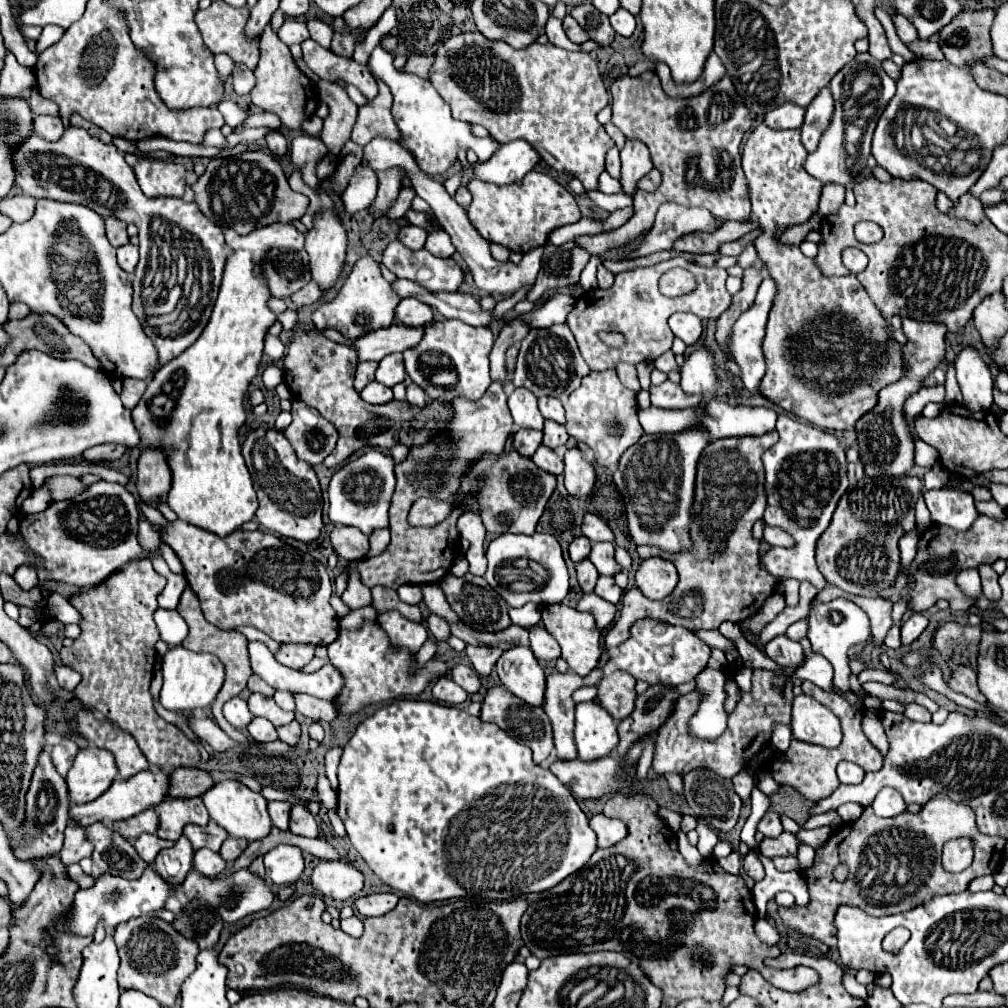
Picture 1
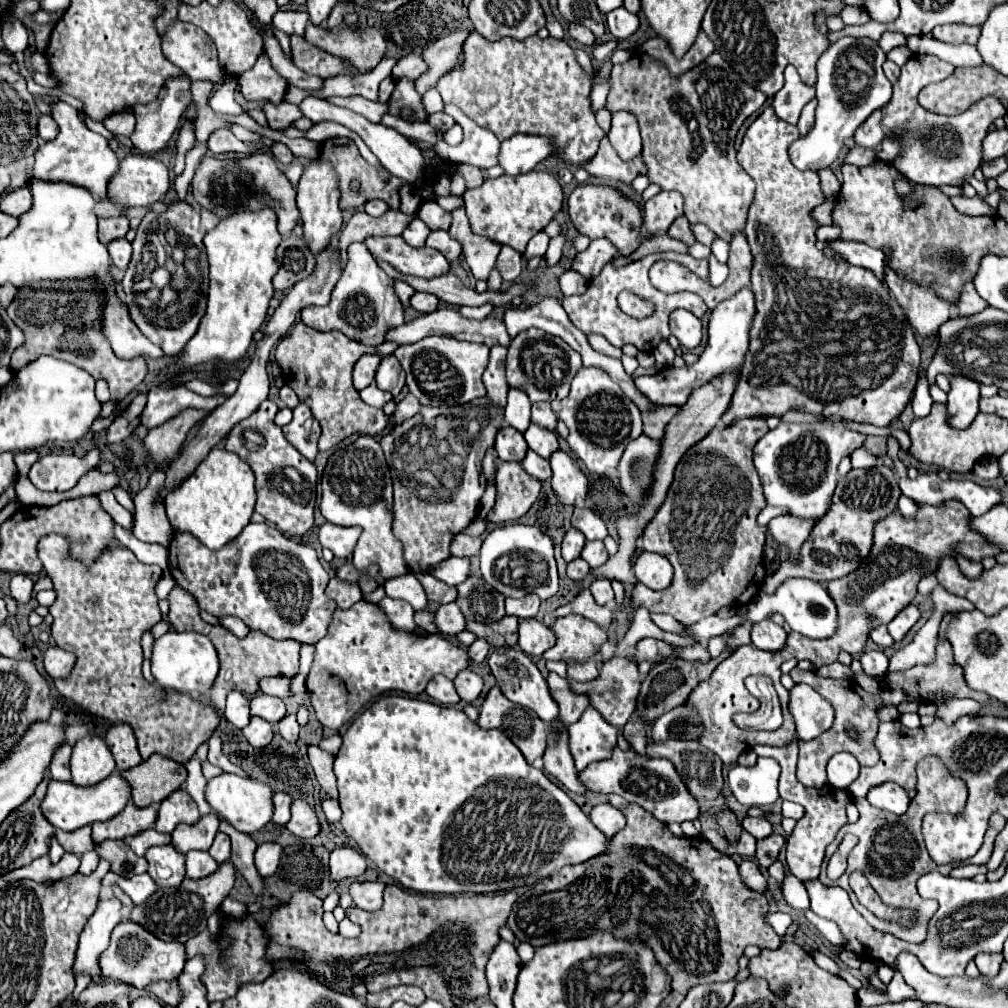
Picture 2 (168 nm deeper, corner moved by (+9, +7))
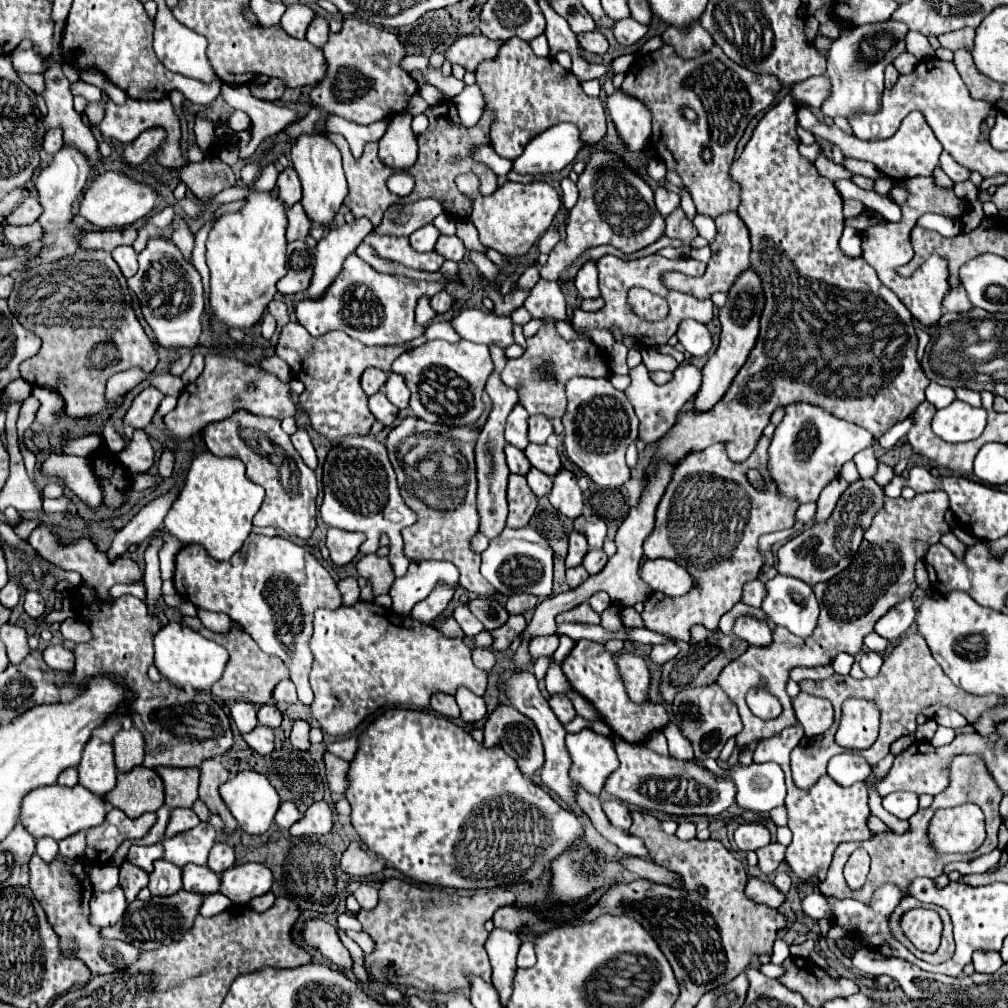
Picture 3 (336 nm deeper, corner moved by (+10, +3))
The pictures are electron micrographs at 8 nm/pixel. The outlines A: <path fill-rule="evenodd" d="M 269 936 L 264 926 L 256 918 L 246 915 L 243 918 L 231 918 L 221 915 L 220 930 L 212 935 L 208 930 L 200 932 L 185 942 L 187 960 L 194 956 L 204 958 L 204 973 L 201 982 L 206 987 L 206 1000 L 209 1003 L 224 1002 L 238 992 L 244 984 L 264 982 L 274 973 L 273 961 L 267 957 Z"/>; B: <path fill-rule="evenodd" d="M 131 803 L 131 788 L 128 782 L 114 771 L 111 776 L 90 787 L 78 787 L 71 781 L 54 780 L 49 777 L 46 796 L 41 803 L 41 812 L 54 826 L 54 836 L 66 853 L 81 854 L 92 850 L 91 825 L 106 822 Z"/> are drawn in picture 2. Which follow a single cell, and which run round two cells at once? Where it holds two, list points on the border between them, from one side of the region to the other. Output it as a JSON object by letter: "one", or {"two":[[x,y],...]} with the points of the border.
{"A":"one","B":{"two":[[90,825],[78,827],[72,831],[55,829]]}}

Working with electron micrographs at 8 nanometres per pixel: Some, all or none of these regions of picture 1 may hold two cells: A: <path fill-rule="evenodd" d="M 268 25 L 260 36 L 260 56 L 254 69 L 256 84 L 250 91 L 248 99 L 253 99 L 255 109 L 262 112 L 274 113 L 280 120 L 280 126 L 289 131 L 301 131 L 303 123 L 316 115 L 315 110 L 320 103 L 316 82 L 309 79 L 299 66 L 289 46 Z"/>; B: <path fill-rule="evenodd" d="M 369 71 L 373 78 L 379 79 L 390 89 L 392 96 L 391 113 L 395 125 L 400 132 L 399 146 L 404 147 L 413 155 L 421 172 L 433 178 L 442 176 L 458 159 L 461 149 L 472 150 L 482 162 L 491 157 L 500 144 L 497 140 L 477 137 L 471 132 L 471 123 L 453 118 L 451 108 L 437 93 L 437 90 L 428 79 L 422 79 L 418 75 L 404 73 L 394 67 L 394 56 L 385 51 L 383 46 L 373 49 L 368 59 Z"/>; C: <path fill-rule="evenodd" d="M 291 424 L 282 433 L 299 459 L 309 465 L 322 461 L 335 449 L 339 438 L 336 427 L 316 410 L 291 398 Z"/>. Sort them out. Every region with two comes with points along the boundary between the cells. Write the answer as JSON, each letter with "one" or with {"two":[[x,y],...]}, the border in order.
{"A":"one","B":"one","C":"one"}

